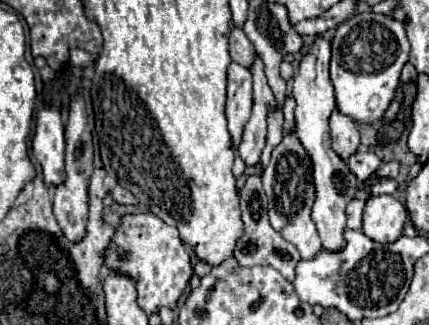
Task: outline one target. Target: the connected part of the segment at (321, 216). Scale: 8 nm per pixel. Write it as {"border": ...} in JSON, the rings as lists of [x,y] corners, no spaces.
{"border":[[[318,37],[310,51],[300,61],[300,69],[294,77],[294,99],[296,99],[296,135],[310,155],[312,169],[314,169],[314,187],[316,187],[316,201],[312,207],[312,219],[316,223],[316,229],[320,233],[324,249],[342,249],[346,245],[342,237],[342,229],[346,227],[346,205],[354,199],[358,179],[348,169],[346,161],[334,153],[330,147],[330,129],[328,129],[328,117],[336,109],[334,101],[334,87],[330,83],[330,41]]]}

